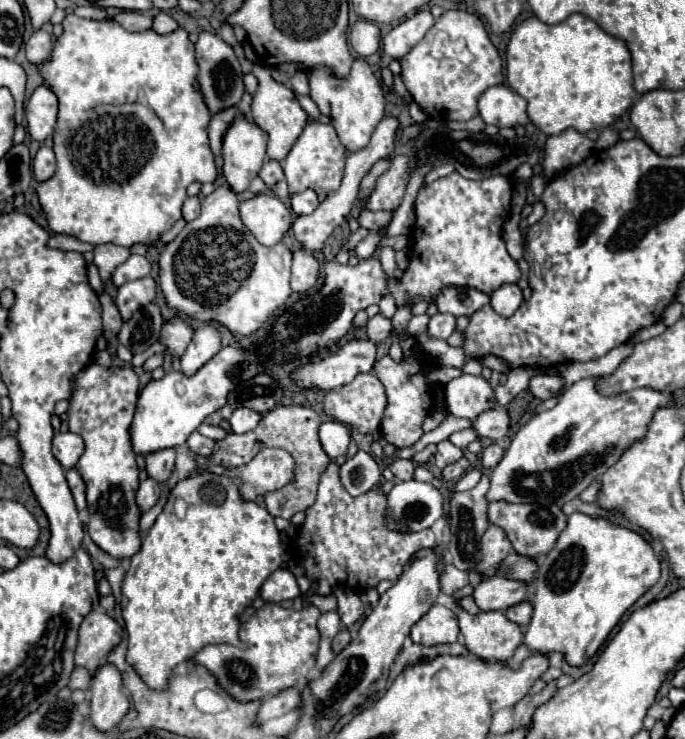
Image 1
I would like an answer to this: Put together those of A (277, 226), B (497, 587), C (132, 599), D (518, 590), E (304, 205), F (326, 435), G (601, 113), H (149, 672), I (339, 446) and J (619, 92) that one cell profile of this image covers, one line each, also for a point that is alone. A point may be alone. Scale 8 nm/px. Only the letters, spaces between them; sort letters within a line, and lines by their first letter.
A
B D
C H
E
F I
G J

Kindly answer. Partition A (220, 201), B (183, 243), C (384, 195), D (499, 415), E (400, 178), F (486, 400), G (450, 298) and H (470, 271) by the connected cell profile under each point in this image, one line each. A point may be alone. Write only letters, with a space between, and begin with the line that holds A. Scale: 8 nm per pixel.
A B
C E
D
F
G
H

